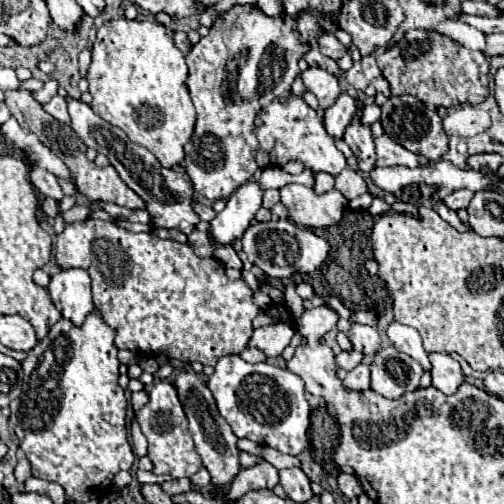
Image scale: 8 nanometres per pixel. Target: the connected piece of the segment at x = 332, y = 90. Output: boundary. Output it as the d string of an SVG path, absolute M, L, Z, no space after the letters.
M316 66L308 68L300 76L302 76L306 88L316 94L316 98L320 102L320 108L324 108L324 110L328 106L332 106L336 102L336 96L340 96L340 92L342 92L340 84L338 84L338 78L332 76L332 74L328 74L322 68L316 68Z

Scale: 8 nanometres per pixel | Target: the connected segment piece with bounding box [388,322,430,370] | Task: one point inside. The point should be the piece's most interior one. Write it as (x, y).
(406, 339)

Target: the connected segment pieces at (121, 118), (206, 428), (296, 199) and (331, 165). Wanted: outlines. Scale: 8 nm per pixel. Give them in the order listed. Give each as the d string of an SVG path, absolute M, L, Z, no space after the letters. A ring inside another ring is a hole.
M120 18L120 20L110 20L106 22L102 28L98 28L98 38L92 46L92 62L90 62L90 68L88 68L88 84L90 84L90 94L92 94L92 104L90 108L100 116L104 118L108 124L112 126L118 126L122 128L128 138L134 142L134 144L140 144L144 148L148 148L164 168L172 168L176 164L180 164L184 160L184 144L190 140L192 132L194 132L194 120L196 120L196 110L194 110L194 104L190 100L190 94L188 94L188 88L186 88L186 78L188 78L188 66L186 66L186 60L184 60L184 54L174 46L172 42L172 30L158 24L158 22L152 22L152 20L126 20L126 18Z
M190 370L180 372L176 376L174 386L178 390L180 402L184 402L184 412L186 412L186 418L188 418L188 430L192 434L194 448L200 454L204 468L212 476L212 486L218 490L216 494L228 494L228 484L232 484L232 480L240 472L238 448L236 448L238 438L234 436L232 428L226 424L226 420L220 416L220 412L216 408L216 402L212 398L212 392L208 390L208 386L200 380L200 376L196 372L190 372Z
M302 184L284 186L280 190L280 202L292 222L306 228L338 224L348 205L348 200L336 189L331 190L331 195L318 196Z
M290 94L284 100L272 100L272 104L264 106L256 114L256 138L258 148L254 156L258 168L282 166L290 160L302 162L304 168L310 168L312 172L328 172L332 176L340 174L346 168L346 158L336 148L334 138L328 136L322 118L300 96Z

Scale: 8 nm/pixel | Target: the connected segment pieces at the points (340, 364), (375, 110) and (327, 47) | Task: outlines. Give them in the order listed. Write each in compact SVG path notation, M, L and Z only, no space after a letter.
M352 350L352 352L340 352L336 356L336 368L352 370L352 368L356 368L360 364L360 360L362 360L362 352L356 352L356 350Z
M372 104L372 106L366 106L366 108L362 110L360 124L364 124L364 126L372 126L372 124L378 122L378 120L380 120L380 106Z
M322 34L318 38L318 46L320 46L320 52L332 60L340 60L344 56L344 46L336 40L334 34Z

